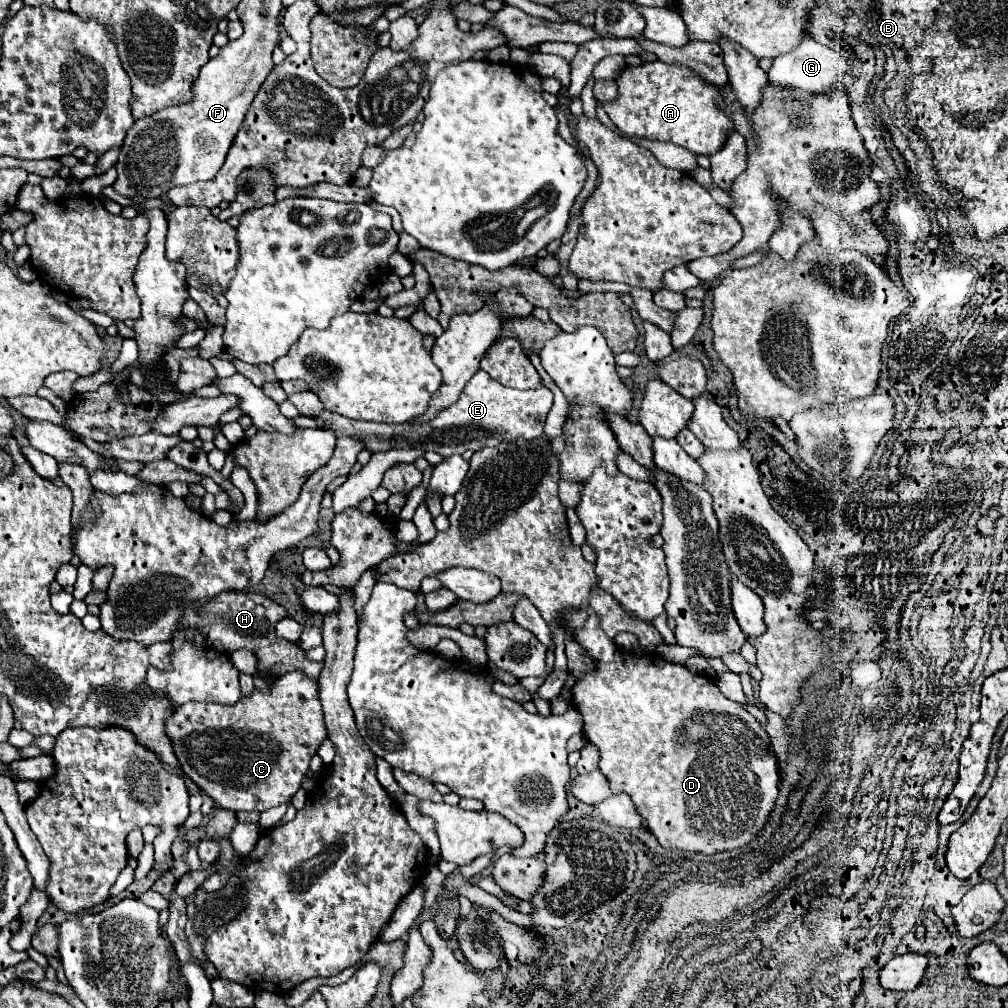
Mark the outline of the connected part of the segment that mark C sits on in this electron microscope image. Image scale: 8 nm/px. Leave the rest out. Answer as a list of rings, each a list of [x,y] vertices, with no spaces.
[[[294,670],[278,676],[268,692],[263,693],[255,688],[250,696],[242,696],[234,706],[186,702],[166,720],[166,734],[172,740],[172,748],[182,772],[194,780],[196,786],[220,808],[232,812],[262,812],[280,806],[290,802],[294,792],[300,788],[300,782],[308,772],[310,758],[326,738],[322,704],[318,698],[318,680],[306,676],[302,670]]]

